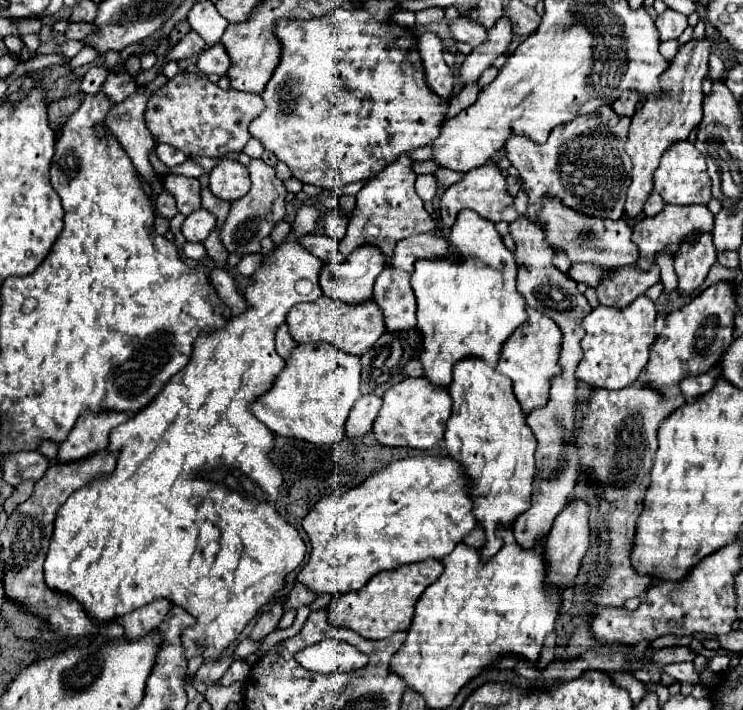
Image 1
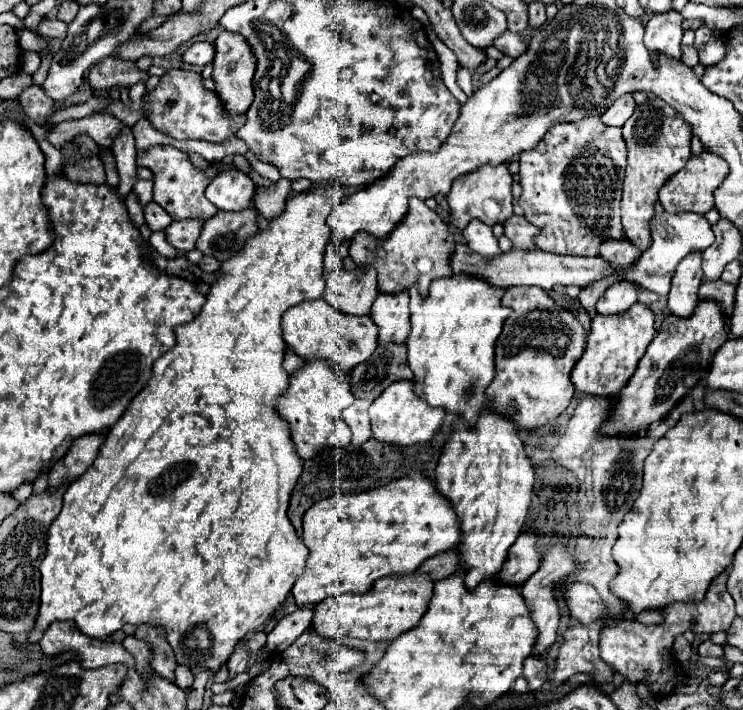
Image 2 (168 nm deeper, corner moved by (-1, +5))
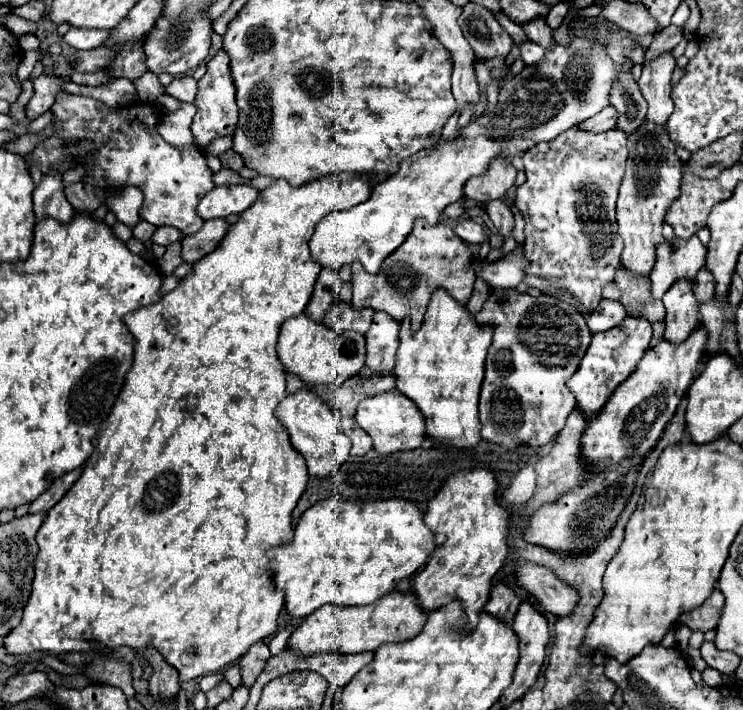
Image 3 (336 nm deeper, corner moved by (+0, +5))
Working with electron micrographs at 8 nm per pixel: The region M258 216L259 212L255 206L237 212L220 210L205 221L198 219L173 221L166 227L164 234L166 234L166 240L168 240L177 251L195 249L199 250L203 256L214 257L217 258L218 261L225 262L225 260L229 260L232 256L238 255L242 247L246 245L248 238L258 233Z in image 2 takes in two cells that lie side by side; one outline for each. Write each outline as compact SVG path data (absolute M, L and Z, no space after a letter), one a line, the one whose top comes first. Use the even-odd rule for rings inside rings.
M255 206L237 212L220 210L210 219L204 221L195 250L201 255L217 258L225 262L238 255L250 236L258 233L257 217L259 212Z
M185 219L173 221L164 230L166 240L177 251L189 251L195 249L195 244L200 237L204 221L198 219Z

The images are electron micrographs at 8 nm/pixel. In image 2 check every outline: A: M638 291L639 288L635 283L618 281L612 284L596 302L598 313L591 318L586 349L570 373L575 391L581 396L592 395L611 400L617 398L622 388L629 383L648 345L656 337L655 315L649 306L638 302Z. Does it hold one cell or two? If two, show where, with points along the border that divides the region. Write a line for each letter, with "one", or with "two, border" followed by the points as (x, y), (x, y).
A: two, border (637, 301), (621, 313), (613, 315), (597, 314)

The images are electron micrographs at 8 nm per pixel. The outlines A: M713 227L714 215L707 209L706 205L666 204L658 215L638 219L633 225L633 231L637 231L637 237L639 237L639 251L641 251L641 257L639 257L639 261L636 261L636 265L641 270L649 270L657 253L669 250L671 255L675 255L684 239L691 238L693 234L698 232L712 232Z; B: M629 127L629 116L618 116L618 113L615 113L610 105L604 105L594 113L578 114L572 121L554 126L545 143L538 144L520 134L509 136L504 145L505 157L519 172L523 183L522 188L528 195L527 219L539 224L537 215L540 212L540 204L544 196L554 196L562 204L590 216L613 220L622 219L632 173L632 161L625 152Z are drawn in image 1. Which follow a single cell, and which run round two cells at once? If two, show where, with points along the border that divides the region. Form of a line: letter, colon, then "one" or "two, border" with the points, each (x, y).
A: one
B: one

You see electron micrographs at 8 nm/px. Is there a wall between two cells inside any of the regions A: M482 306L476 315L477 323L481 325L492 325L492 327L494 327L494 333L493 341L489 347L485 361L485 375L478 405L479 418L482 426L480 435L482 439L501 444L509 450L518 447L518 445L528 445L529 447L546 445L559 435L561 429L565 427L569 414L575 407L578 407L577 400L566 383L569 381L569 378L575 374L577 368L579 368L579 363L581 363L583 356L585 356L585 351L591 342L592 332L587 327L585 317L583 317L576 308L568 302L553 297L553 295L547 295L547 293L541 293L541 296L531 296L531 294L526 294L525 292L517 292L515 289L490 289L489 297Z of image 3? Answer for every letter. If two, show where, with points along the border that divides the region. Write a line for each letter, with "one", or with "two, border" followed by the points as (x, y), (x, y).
A: one

